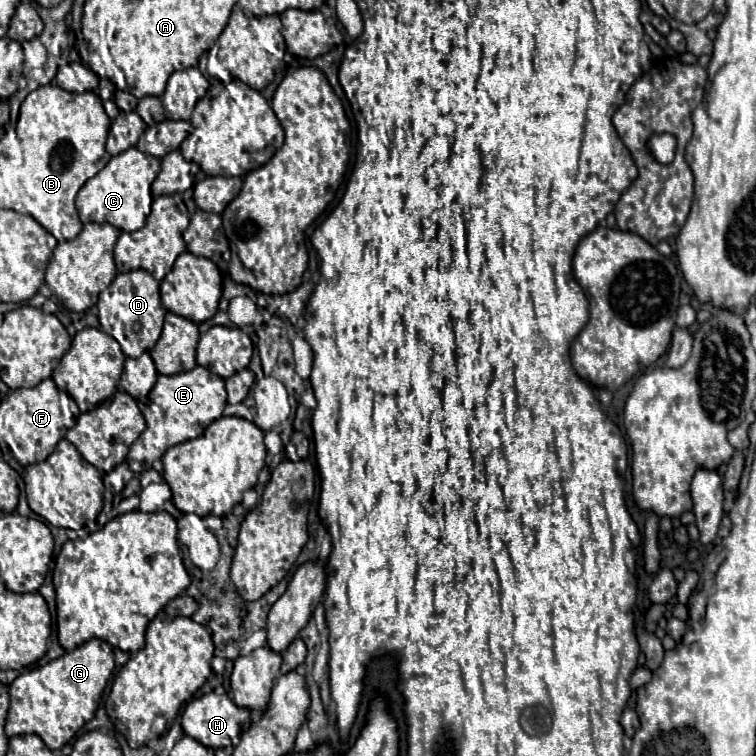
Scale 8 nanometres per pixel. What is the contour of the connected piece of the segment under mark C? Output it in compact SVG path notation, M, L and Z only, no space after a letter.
M130 147L120 155L114 155L108 161L108 165L98 175L88 179L78 191L76 209L78 209L80 221L110 223L116 229L128 231L128 233L138 231L140 227L144 227L146 217L150 215L150 203L152 203L150 185L156 179L158 171L160 171L160 159L154 159L154 165L152 165L148 155L144 155L136 147Z

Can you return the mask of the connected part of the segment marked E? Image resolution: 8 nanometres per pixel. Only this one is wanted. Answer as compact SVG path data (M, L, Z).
M196 365L186 373L160 375L150 395L144 401L140 401L138 407L146 419L146 429L132 443L130 453L126 457L126 463L134 473L152 469L152 463L158 461L166 453L166 449L202 435L202 431L214 419L222 417L222 411L226 407L224 381L200 365Z

